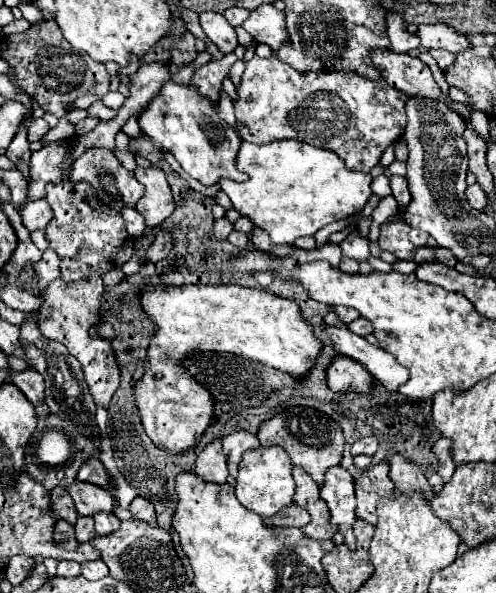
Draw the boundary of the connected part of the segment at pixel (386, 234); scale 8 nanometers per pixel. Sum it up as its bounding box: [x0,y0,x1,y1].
[378,214,434,262]

